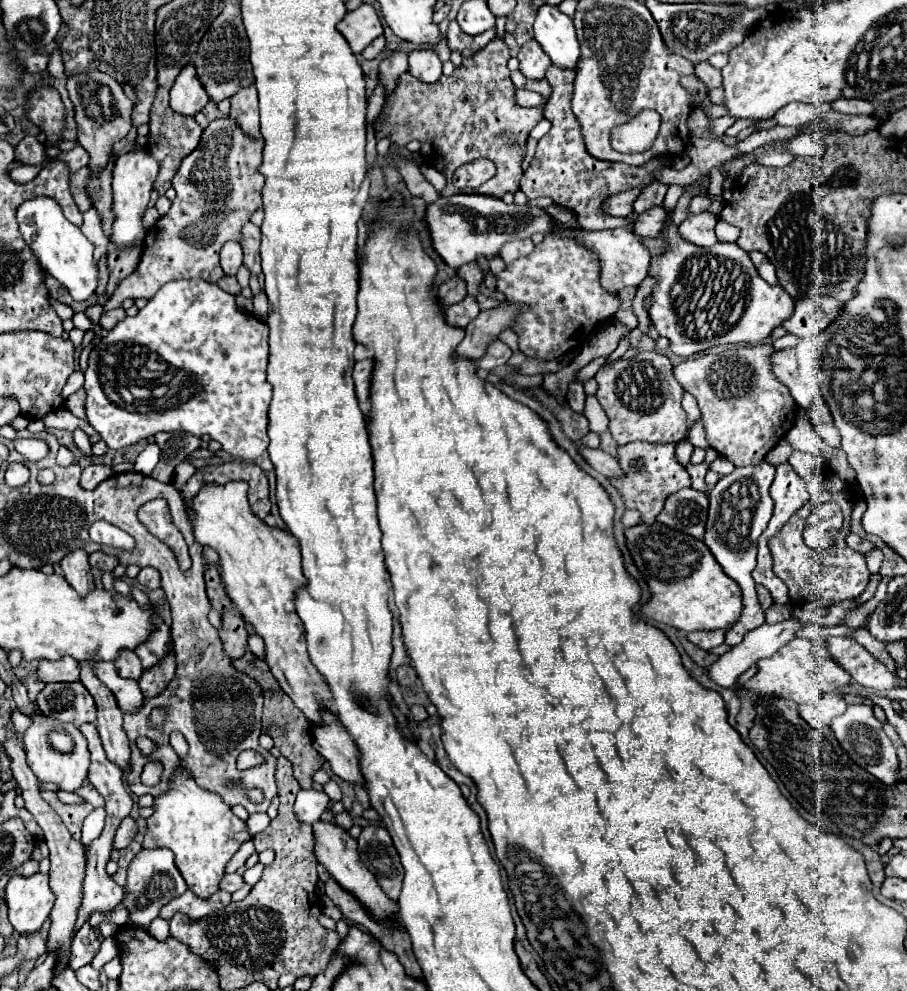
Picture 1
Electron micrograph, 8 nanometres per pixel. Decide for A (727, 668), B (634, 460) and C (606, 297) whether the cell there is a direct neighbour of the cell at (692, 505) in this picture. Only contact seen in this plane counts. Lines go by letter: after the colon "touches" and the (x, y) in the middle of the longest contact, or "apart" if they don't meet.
A: apart
B: touches (668, 498)
C: apart

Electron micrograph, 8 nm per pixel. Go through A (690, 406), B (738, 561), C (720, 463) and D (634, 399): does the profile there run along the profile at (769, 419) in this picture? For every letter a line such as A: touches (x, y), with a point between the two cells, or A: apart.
A: touches (696, 402)
B: touches (750, 465)
C: touches (727, 459)
D: touches (677, 380)

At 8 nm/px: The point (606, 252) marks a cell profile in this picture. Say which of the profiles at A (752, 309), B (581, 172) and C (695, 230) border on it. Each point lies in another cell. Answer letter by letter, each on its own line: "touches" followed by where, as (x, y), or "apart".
A: touches (650, 255)
B: touches (602, 229)
C: apart

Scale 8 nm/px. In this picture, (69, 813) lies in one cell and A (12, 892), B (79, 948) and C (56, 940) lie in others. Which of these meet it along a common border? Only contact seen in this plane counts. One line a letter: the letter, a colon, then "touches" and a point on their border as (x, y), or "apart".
A: apart
B: apart
C: touches (59, 817)

